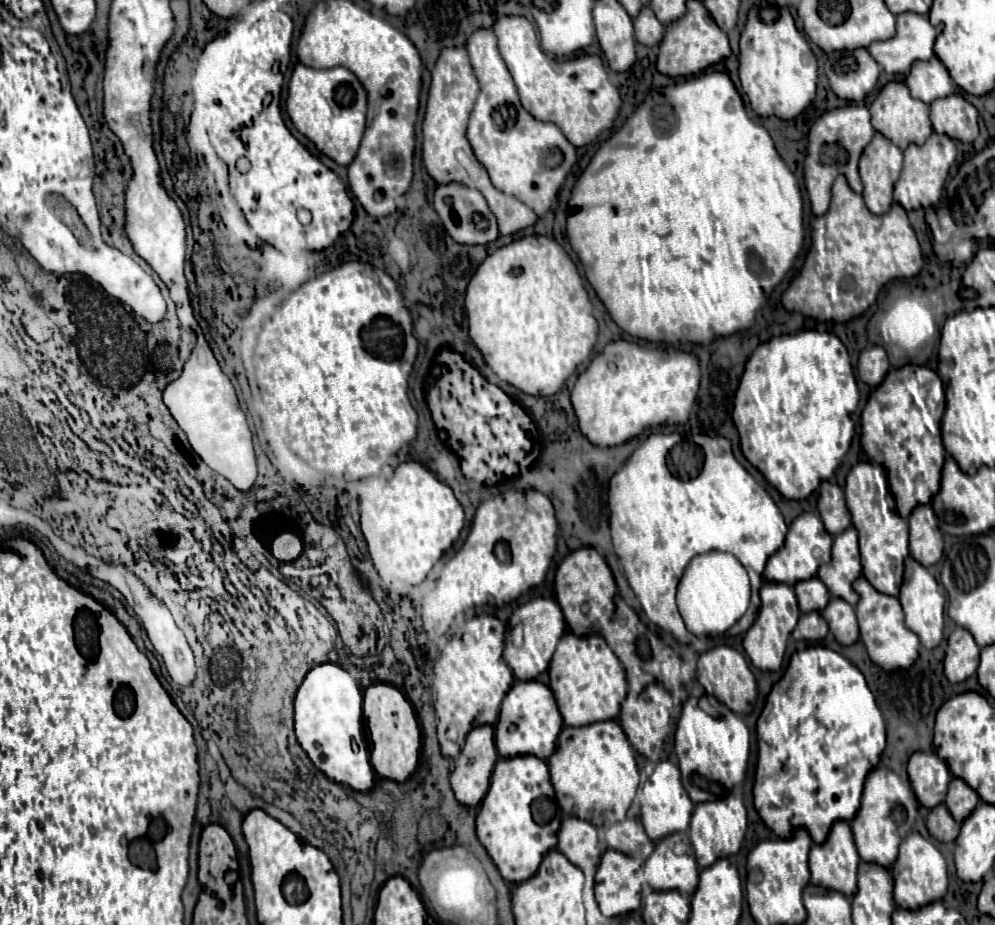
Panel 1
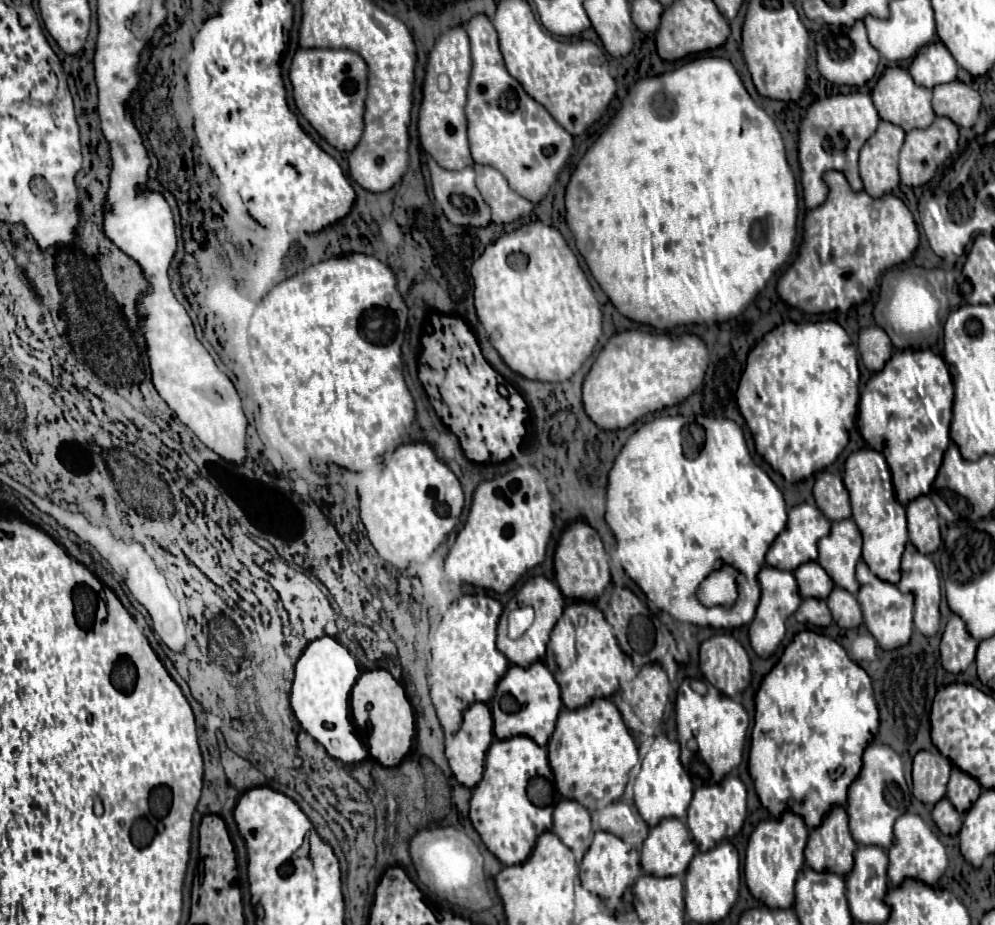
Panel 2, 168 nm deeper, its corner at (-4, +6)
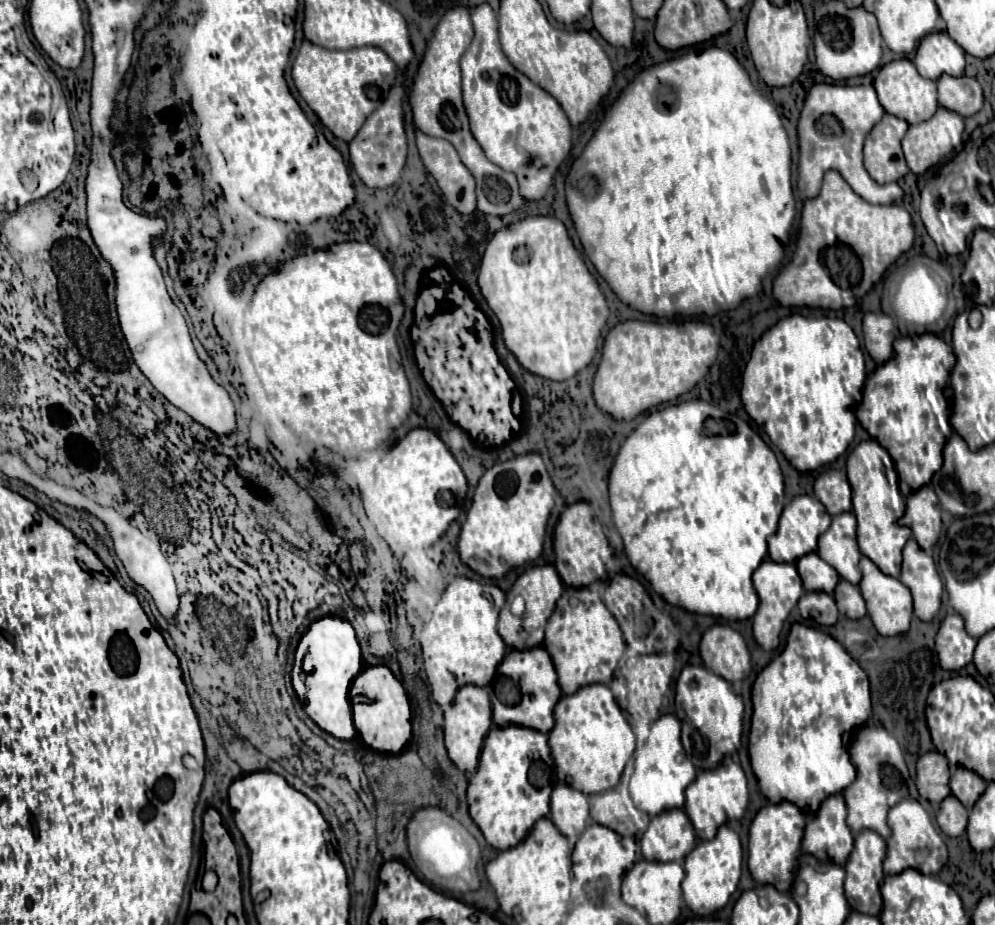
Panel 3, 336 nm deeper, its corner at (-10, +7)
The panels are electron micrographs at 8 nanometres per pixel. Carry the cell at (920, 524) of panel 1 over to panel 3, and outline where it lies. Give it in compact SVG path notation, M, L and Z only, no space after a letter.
M922 486L916 494L908 496L906 514L900 522L912 530L912 536L922 550L930 550L936 544L942 530L942 520L938 498L930 486Z

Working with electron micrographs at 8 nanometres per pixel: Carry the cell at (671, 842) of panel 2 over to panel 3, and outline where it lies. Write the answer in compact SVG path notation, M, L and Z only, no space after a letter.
M684 810L654 816L640 838L640 852L650 862L682 862L696 846L696 832Z

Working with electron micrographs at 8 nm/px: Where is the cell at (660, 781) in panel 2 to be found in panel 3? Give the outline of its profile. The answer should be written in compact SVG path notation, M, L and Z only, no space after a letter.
M672 714L658 718L652 724L652 730L644 748L636 754L636 760L634 760L634 774L630 778L630 796L634 806L650 816L662 814L672 808L682 808L684 790L694 782L694 778L696 778L696 770L688 754L684 754L684 748L680 742L678 718Z

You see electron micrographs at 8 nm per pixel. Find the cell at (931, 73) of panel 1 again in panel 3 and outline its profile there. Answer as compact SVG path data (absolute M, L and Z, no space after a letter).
M934 32L920 42L914 66L920 76L930 80L938 80L942 74L960 76L964 74L964 50L946 32Z

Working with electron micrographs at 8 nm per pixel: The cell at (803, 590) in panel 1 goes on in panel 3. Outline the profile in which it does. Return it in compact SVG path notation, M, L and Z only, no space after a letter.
M806 554L796 562L796 568L800 570L800 578L804 582L804 588L808 592L826 592L832 594L836 584L840 582L838 572L826 564L818 554Z

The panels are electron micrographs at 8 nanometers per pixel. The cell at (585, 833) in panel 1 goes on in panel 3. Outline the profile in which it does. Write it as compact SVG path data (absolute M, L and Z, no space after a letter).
M558 784L550 798L550 818L554 826L568 838L568 842L576 844L590 824L588 796L570 786Z

